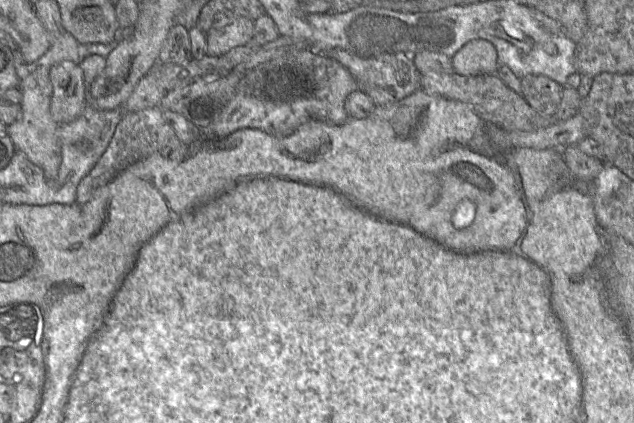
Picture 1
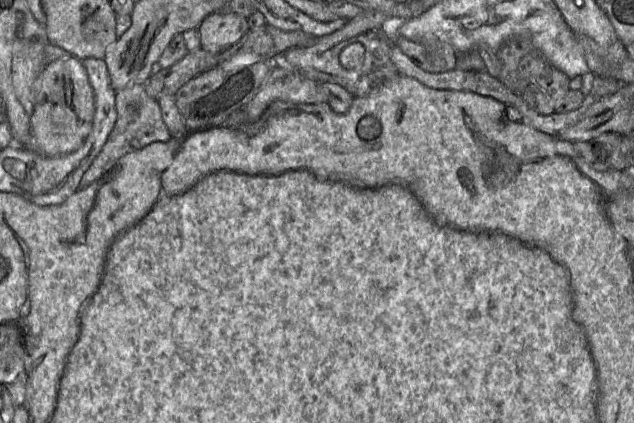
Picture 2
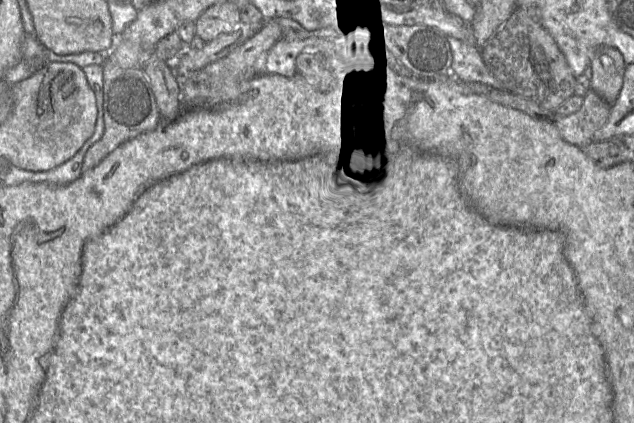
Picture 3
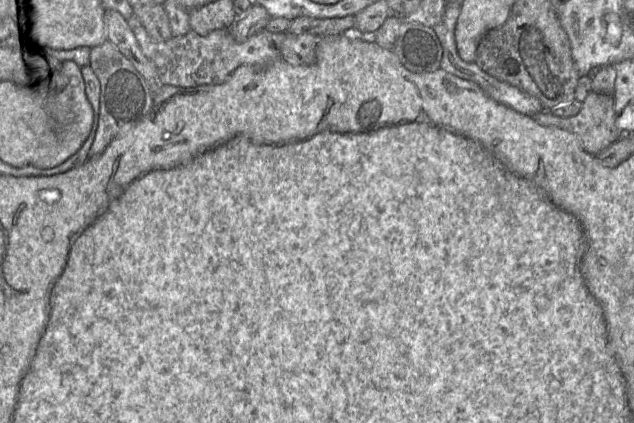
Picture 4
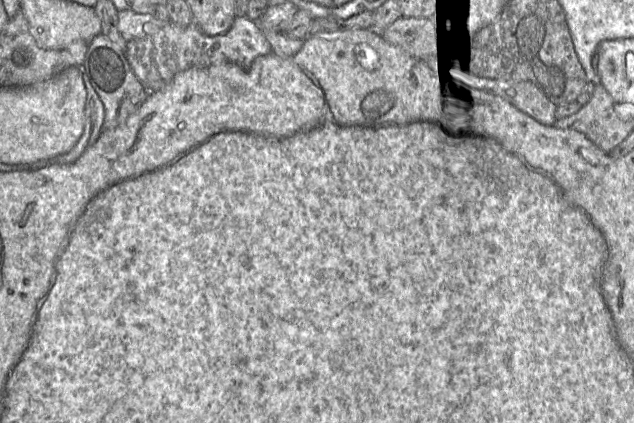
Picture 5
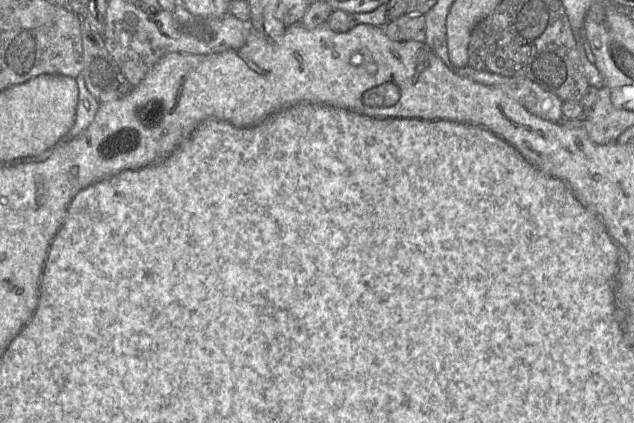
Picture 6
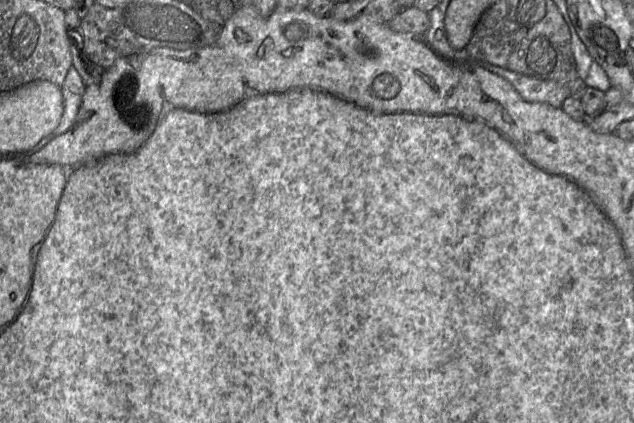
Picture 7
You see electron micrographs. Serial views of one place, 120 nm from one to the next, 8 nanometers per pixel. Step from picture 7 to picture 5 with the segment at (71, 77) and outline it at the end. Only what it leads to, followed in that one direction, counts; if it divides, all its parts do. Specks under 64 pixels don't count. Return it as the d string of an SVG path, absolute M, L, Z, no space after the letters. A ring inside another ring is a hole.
M82 72L82 79L86 89L84 108L85 125L83 133L75 146L69 152L59 155L53 159L46 160L45 165L50 163L70 164L75 162L82 153L98 139L103 130L103 122L105 118L103 103L99 99L98 94L91 85L85 72Z

